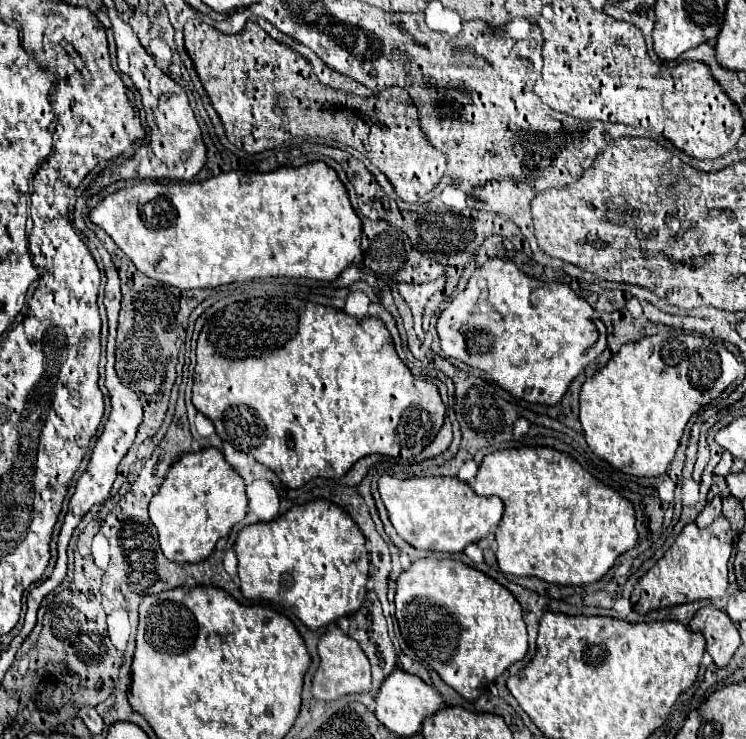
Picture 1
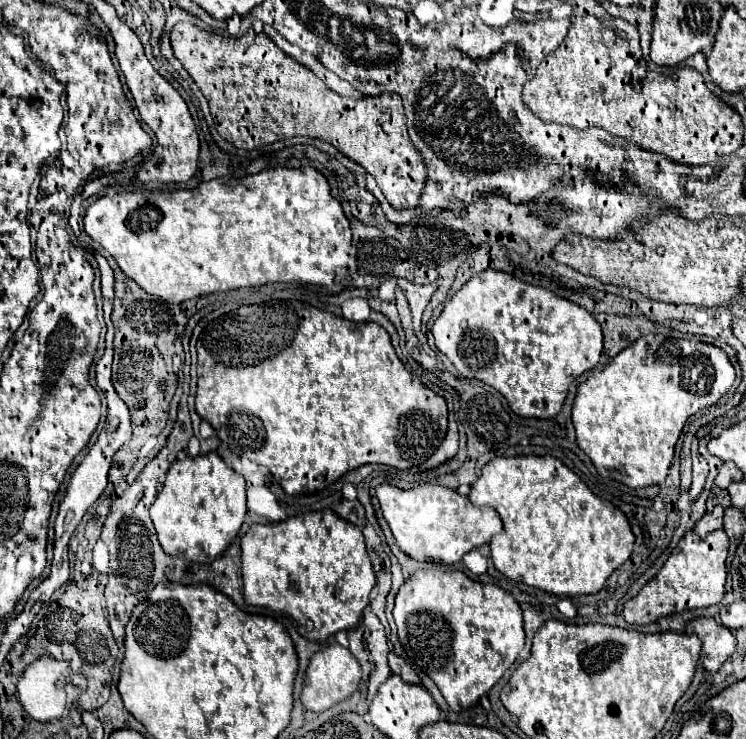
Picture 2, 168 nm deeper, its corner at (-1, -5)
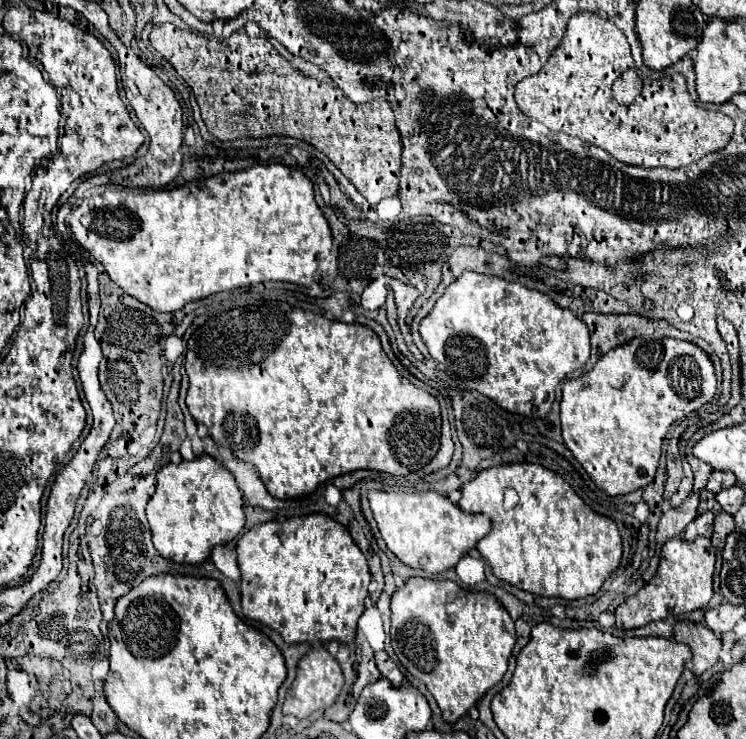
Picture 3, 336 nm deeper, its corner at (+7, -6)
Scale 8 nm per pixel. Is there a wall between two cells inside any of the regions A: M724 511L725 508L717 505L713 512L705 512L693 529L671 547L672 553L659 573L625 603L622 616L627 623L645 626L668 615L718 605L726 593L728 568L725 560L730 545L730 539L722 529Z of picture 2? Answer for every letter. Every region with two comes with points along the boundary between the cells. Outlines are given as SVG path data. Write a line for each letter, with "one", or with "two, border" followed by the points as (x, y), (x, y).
A: two, border (721, 528), (717, 528), (703, 537), (691, 530)

